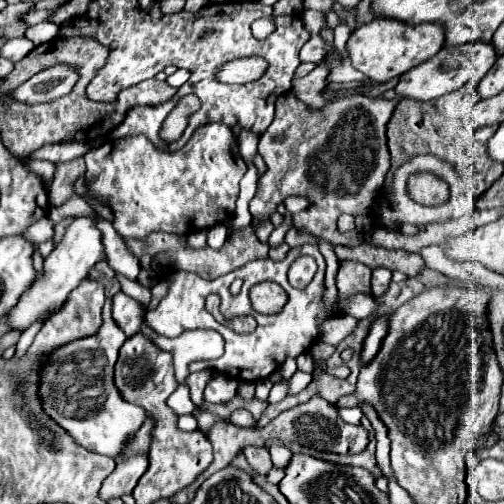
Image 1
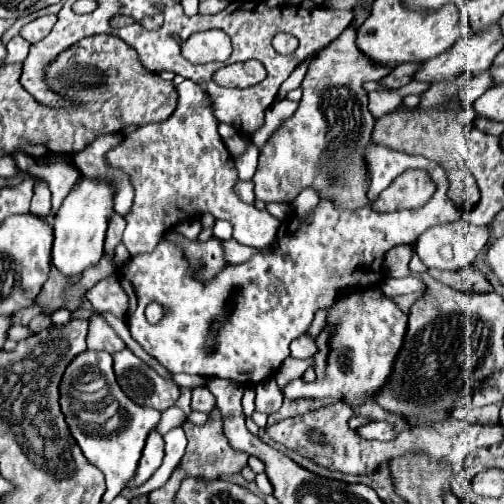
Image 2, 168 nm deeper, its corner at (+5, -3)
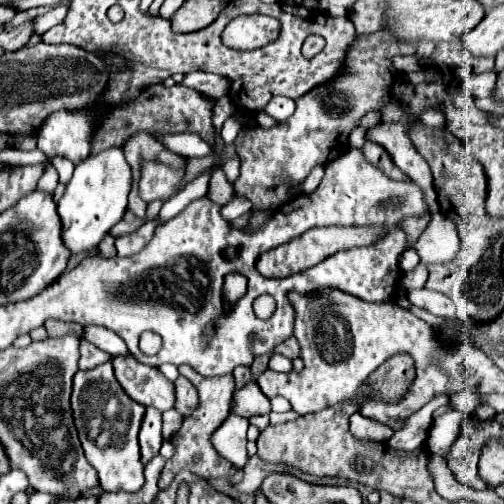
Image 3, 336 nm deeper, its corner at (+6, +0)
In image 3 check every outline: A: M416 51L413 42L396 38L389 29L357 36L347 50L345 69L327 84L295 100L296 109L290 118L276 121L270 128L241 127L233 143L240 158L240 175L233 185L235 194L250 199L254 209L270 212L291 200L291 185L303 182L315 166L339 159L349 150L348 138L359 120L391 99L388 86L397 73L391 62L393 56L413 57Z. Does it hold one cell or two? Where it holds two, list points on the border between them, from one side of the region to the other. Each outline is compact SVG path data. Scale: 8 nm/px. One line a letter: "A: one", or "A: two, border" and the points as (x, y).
A: one

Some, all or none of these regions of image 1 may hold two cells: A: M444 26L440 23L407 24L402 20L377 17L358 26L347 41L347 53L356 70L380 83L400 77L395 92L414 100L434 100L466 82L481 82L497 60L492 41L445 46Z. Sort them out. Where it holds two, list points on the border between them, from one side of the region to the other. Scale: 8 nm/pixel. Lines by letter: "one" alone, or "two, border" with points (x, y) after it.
A: two, border (444, 47), (432, 57), (407, 69), (398, 76)

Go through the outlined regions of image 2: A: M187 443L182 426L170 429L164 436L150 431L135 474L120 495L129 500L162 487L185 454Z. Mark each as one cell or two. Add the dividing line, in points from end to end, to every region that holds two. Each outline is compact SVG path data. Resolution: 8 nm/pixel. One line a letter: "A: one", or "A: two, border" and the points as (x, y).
A: two, border (163, 436), (164, 455), (156, 471), (140, 486), (124, 490)

